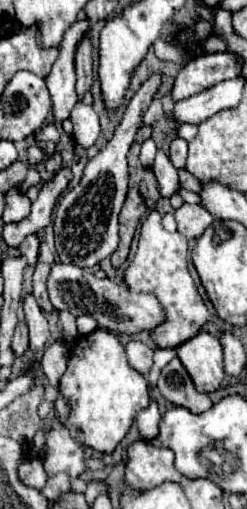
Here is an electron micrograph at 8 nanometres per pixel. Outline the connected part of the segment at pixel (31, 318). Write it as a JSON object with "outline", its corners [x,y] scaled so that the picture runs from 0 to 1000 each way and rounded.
{"outline":[[[105,580],[89,599],[97,599],[97,615],[105,615],[105,635],[121,646],[121,686],[162,694],[162,686],[186,682],[186,670],[202,662],[194,631],[130,580]]]}

